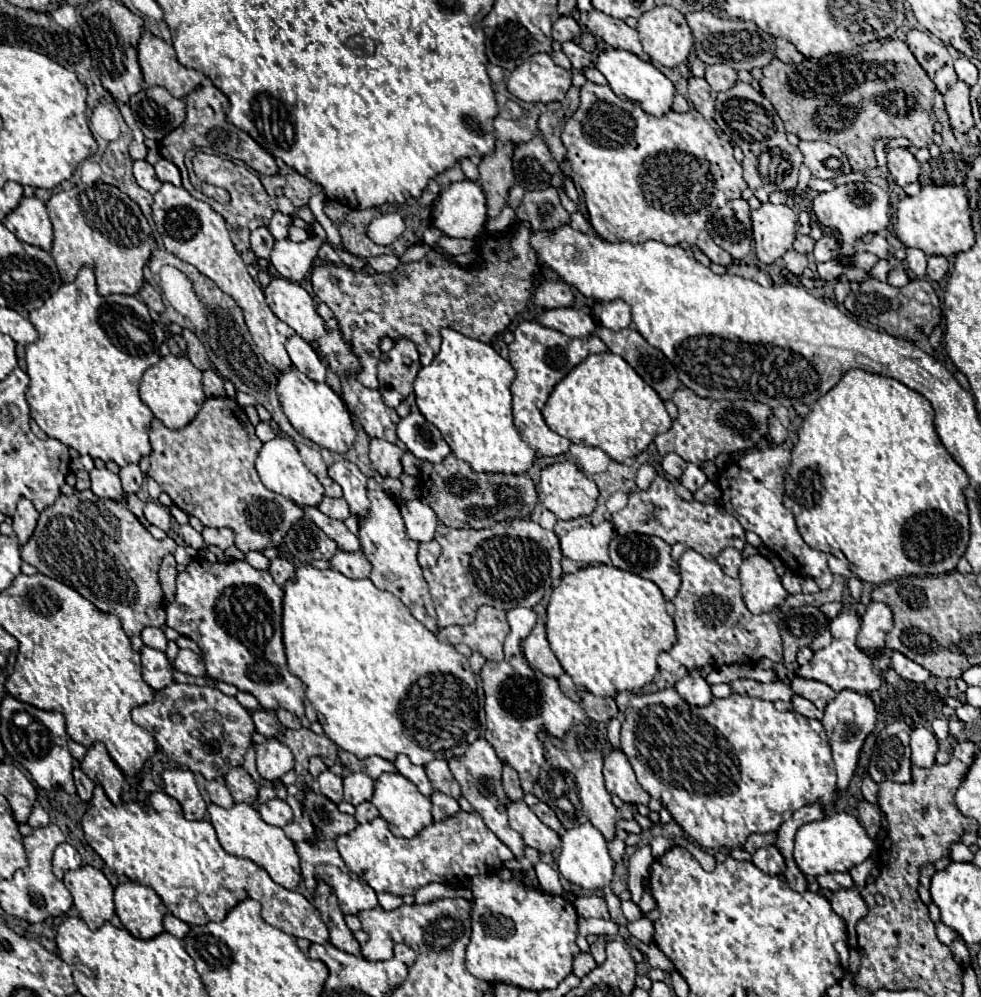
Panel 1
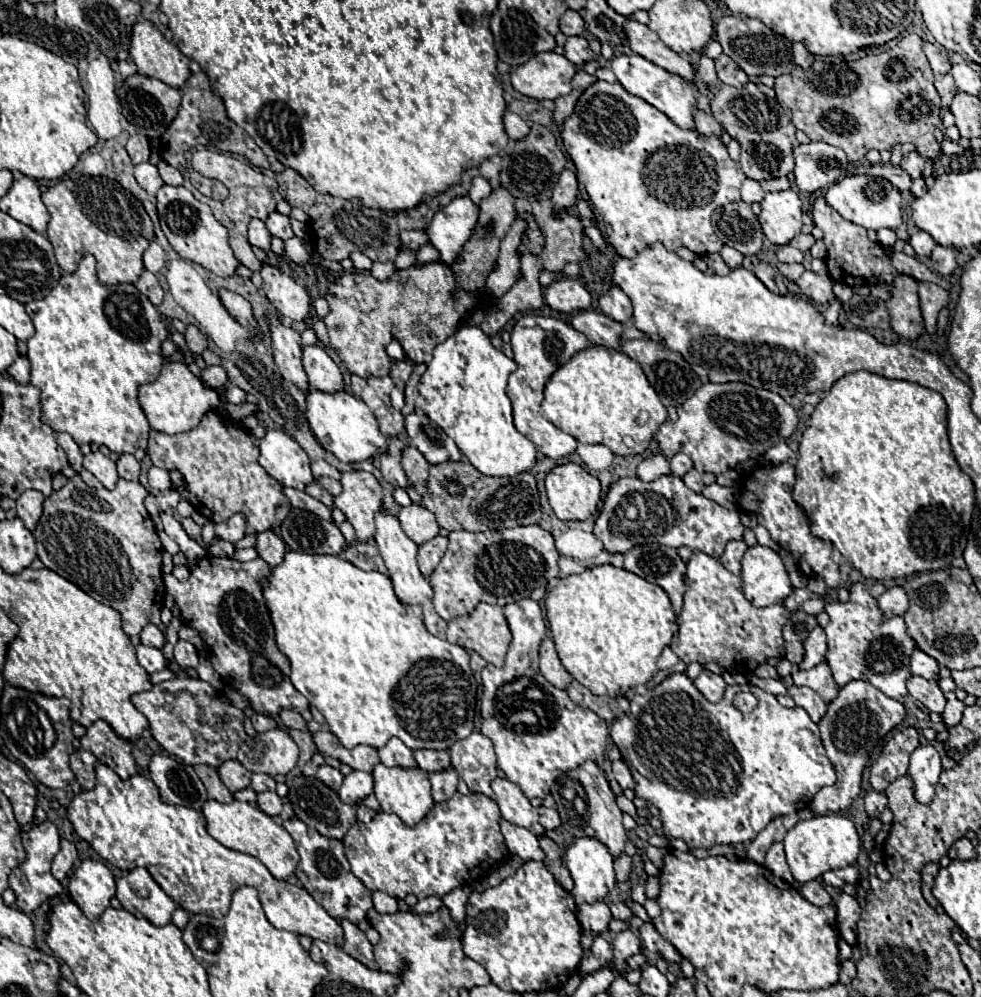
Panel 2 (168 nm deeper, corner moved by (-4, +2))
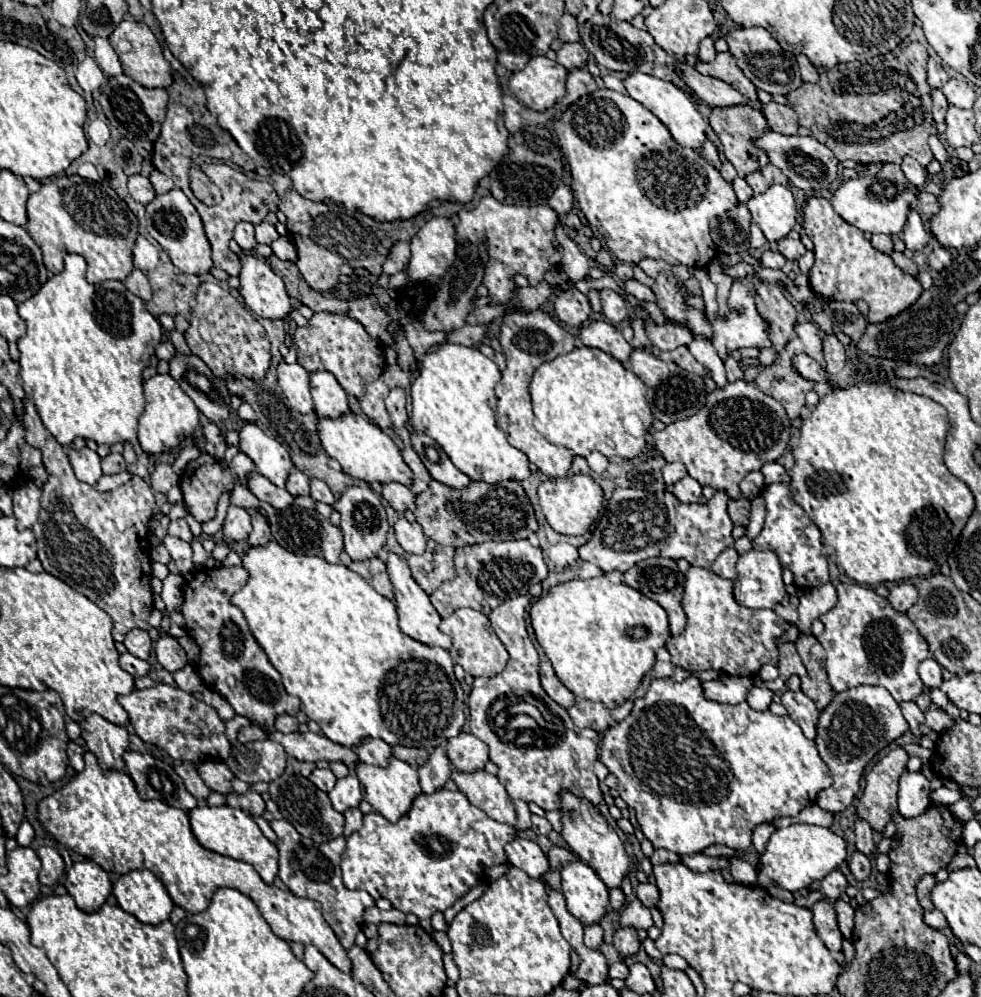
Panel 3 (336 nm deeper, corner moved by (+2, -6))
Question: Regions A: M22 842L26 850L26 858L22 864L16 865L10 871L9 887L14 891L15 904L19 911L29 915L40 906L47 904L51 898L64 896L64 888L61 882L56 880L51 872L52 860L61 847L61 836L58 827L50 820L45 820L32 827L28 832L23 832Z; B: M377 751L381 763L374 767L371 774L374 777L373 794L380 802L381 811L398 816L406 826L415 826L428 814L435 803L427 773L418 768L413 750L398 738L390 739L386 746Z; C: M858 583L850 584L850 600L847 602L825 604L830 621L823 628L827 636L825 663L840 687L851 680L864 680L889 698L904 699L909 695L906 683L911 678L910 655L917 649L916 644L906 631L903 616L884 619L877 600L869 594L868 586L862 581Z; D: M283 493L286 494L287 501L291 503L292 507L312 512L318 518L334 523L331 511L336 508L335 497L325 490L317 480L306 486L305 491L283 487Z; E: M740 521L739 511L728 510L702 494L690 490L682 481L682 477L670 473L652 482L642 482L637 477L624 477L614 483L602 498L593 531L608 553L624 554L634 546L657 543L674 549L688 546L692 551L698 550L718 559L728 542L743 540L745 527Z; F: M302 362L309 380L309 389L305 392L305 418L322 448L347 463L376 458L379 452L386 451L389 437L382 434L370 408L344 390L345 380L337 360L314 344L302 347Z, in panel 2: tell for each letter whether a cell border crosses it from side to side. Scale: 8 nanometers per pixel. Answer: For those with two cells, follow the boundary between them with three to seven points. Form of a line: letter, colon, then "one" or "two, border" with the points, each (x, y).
A: one
B: two, border (381, 763), (386, 766), (417, 768)
C: one
D: two, border (305, 490), (309, 495), (319, 499), (330, 511)
E: one
F: two, border (309, 388), (321, 389), (327, 392), (343, 389)

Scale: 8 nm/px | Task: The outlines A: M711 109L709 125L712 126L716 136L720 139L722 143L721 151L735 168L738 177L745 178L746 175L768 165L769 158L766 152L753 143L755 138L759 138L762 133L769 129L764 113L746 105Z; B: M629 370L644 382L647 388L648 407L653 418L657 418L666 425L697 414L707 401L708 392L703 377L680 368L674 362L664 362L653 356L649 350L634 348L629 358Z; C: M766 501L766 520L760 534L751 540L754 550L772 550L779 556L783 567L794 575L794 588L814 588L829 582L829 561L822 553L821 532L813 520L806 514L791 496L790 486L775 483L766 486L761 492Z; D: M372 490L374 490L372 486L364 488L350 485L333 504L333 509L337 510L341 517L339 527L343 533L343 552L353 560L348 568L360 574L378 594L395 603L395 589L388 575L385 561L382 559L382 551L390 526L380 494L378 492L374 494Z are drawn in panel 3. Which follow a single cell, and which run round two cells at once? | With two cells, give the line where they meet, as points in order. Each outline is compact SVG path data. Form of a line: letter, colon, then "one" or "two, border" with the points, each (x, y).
A: one
B: one
C: one
D: two, border (381, 556), (367, 558), (353, 561)

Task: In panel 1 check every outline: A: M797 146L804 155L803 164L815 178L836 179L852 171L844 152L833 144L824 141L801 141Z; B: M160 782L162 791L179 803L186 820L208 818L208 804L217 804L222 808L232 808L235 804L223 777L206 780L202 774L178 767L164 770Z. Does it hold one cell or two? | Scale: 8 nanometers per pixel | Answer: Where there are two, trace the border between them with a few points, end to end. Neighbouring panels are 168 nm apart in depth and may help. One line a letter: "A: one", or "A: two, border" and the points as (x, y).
A: one
B: two, border (195, 773), (194, 780), (198, 791), (208, 803)

